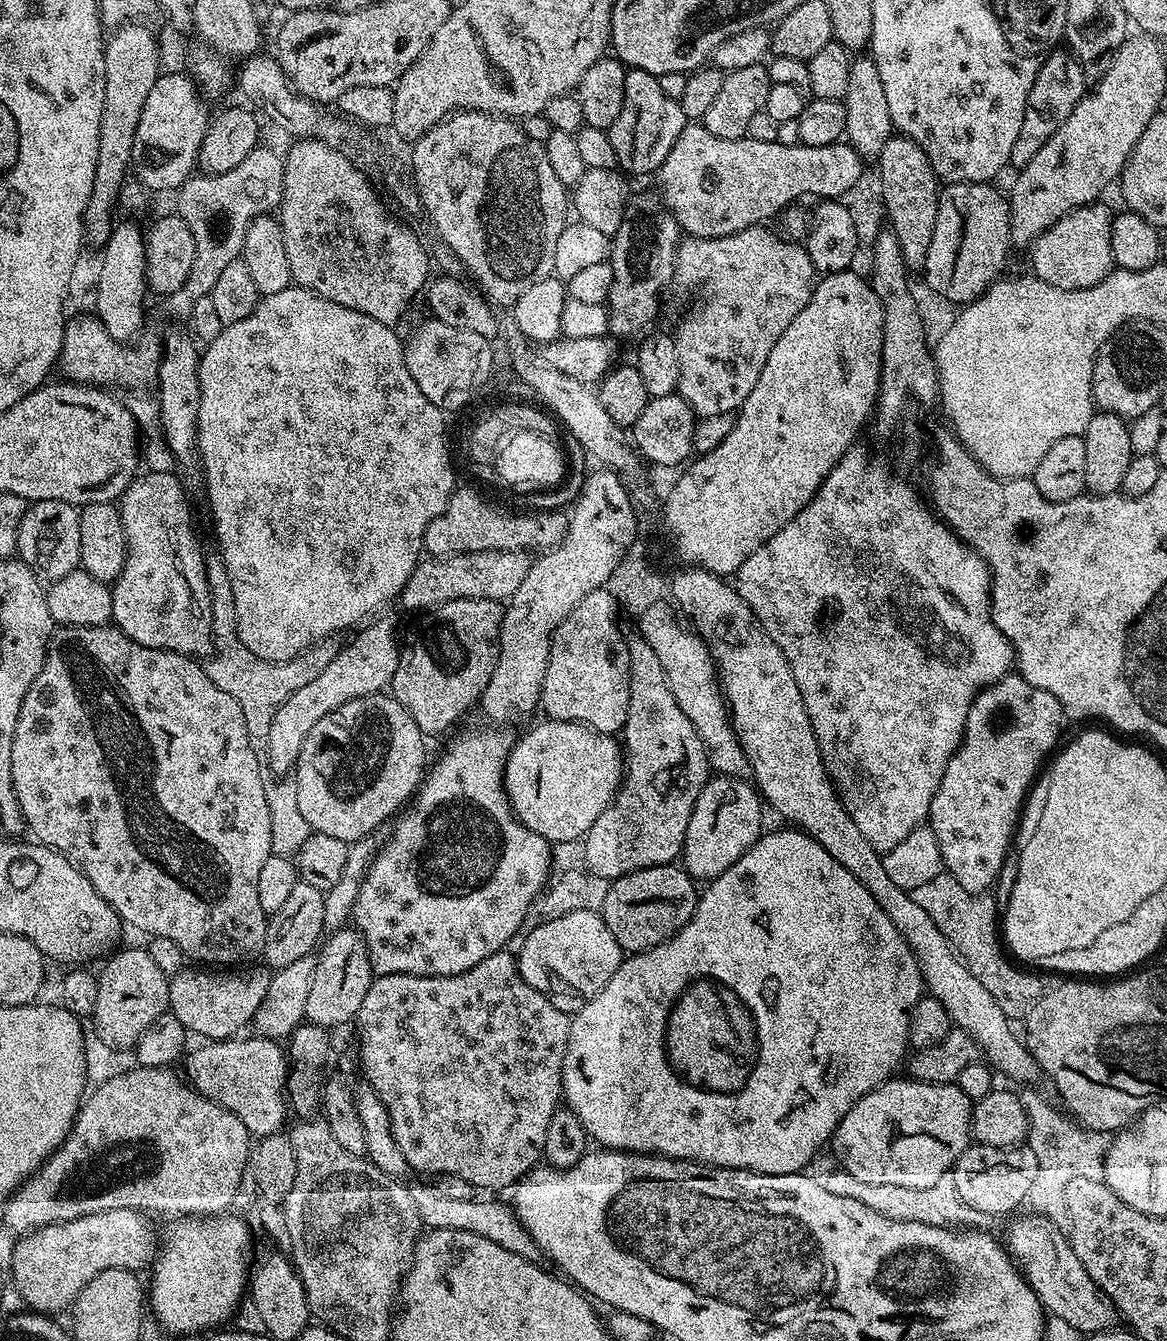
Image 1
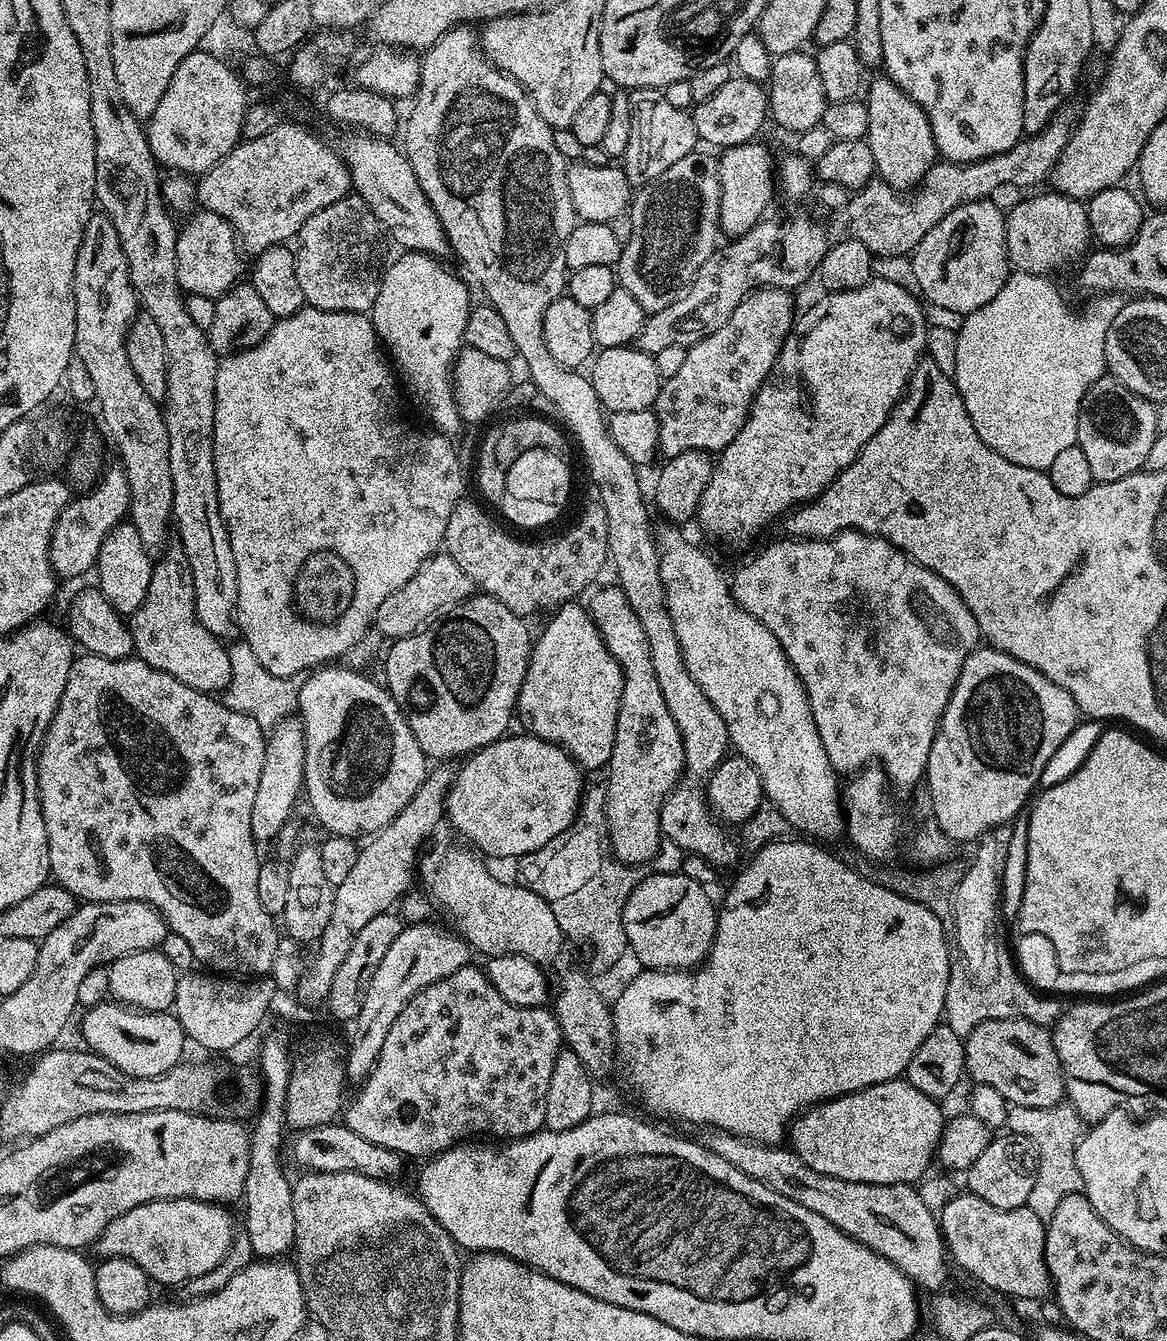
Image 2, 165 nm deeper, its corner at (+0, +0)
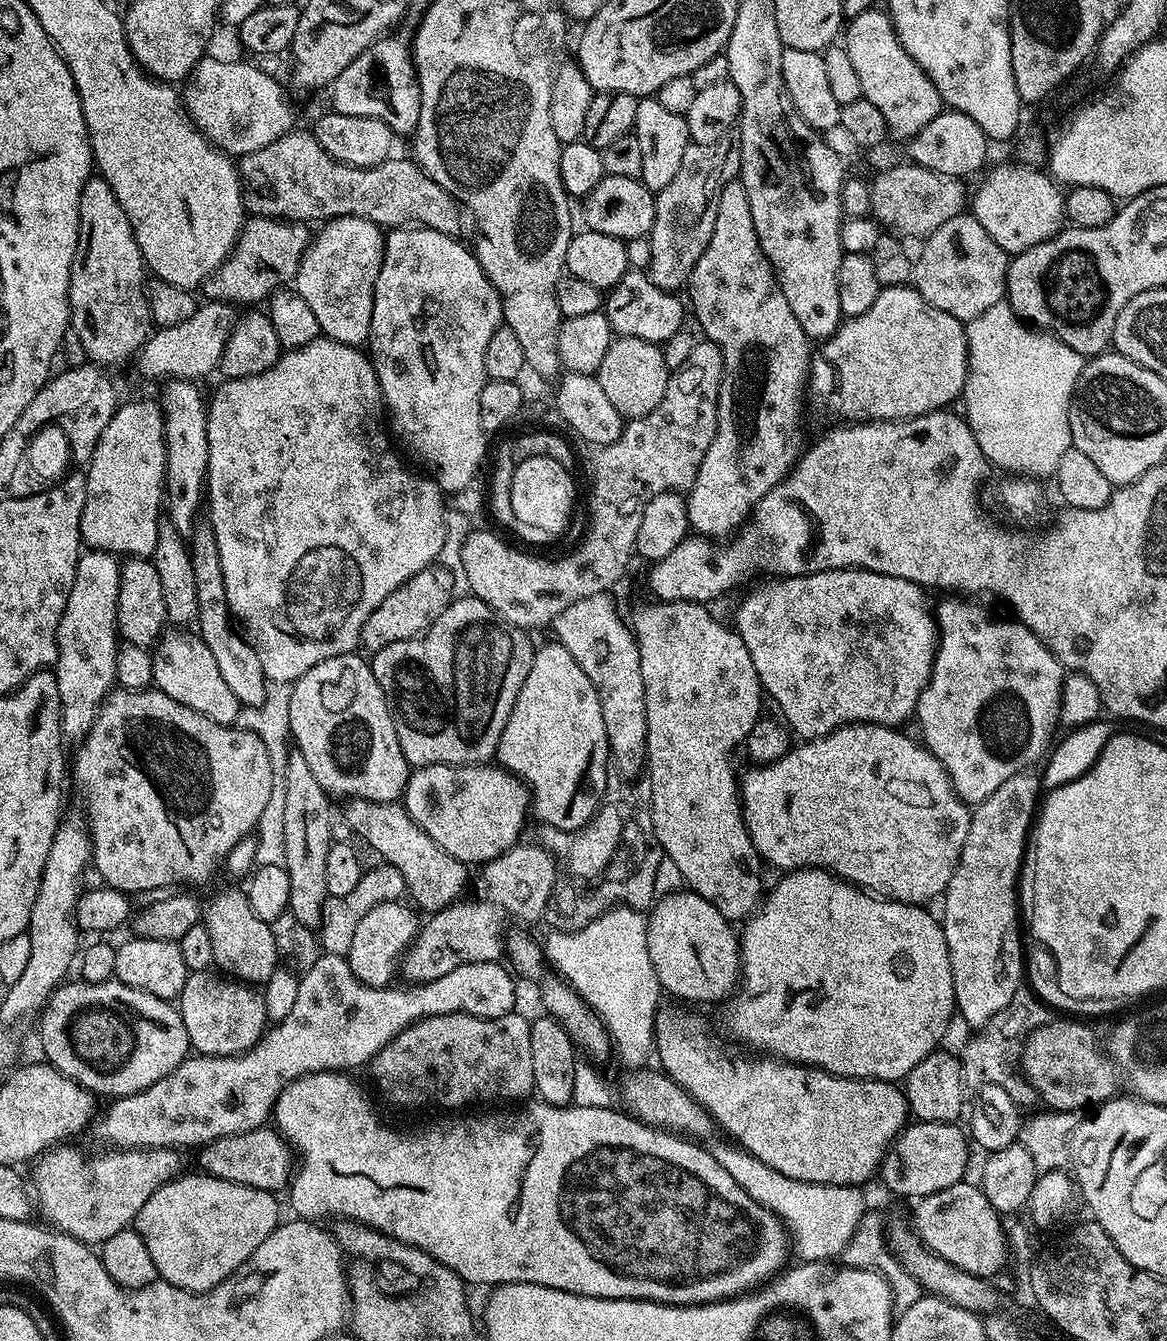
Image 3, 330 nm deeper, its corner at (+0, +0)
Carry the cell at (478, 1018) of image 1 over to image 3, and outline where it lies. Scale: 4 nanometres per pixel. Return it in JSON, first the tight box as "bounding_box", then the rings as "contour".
{"bounding_box":[370,1012,534,1110],"contour":[[[451,1012],[414,1022],[370,1065],[381,1094],[392,1104],[441,1104],[452,1108],[448,1110],[460,1110],[463,1104],[479,1100],[527,1101],[534,1092],[530,1020],[516,1015],[483,1020],[465,1012]]]}

